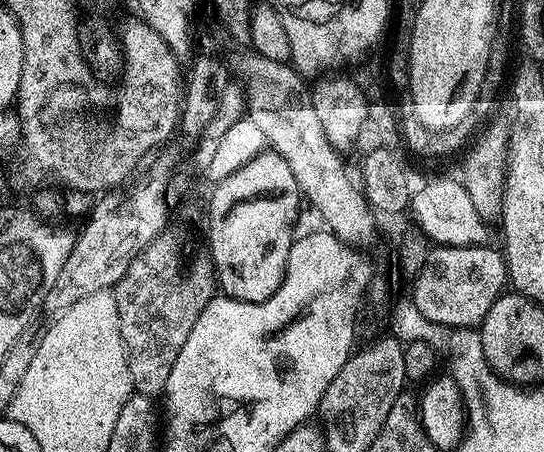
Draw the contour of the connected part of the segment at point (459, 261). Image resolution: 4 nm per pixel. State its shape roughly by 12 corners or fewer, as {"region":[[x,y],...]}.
{"region":[[433,246],[410,298],[475,328],[509,282],[492,246]]}

